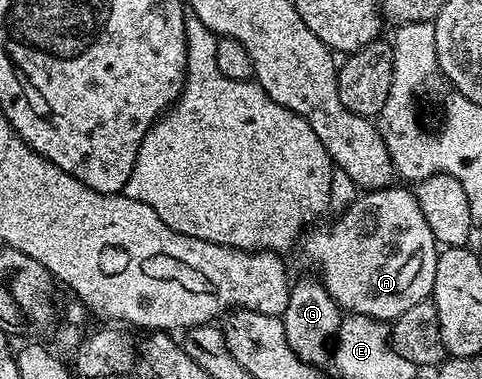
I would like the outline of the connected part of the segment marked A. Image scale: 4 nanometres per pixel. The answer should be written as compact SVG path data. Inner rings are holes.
M397 188L362 192L340 213L334 225L318 224L304 234L306 259L321 272L321 284L346 314L392 323L396 317L403 315L403 311L407 311L407 307L415 307L415 303L432 294L439 246L431 227L427 227L427 219L423 219L423 211L419 211L416 196L410 190L408 193Z

